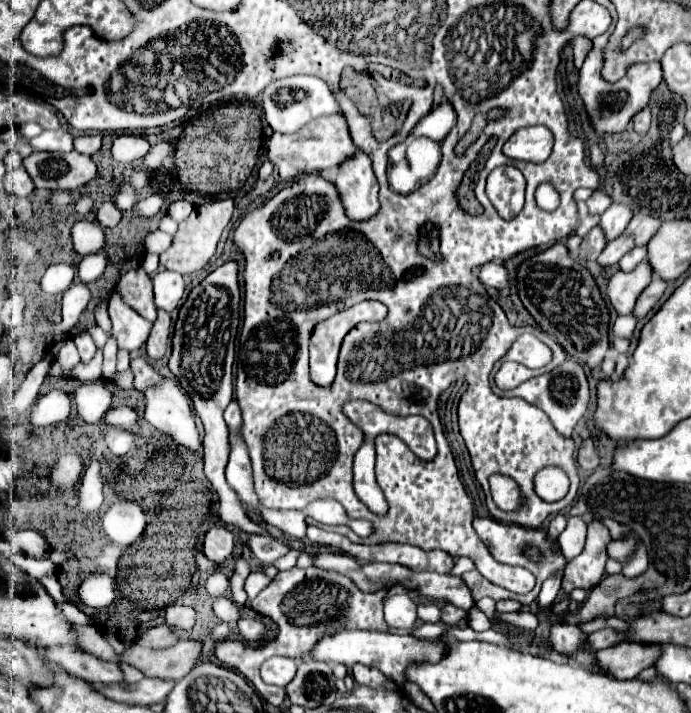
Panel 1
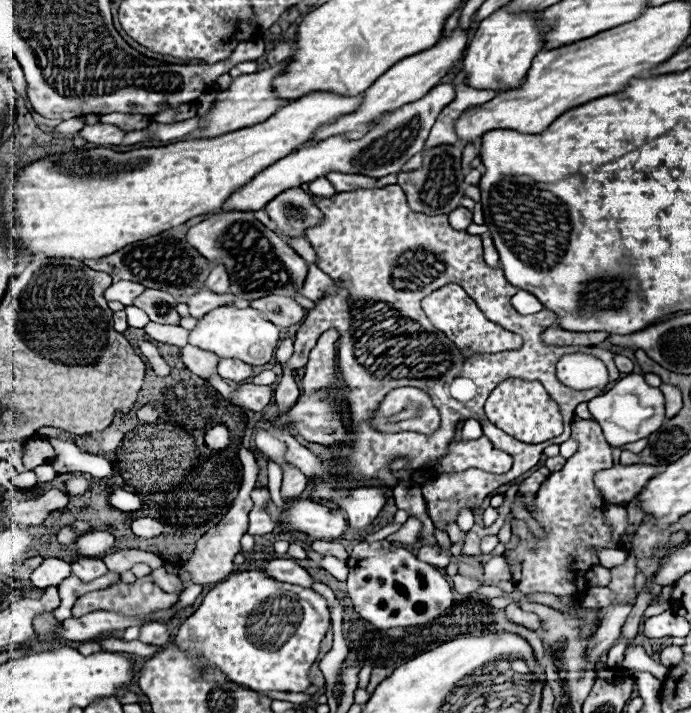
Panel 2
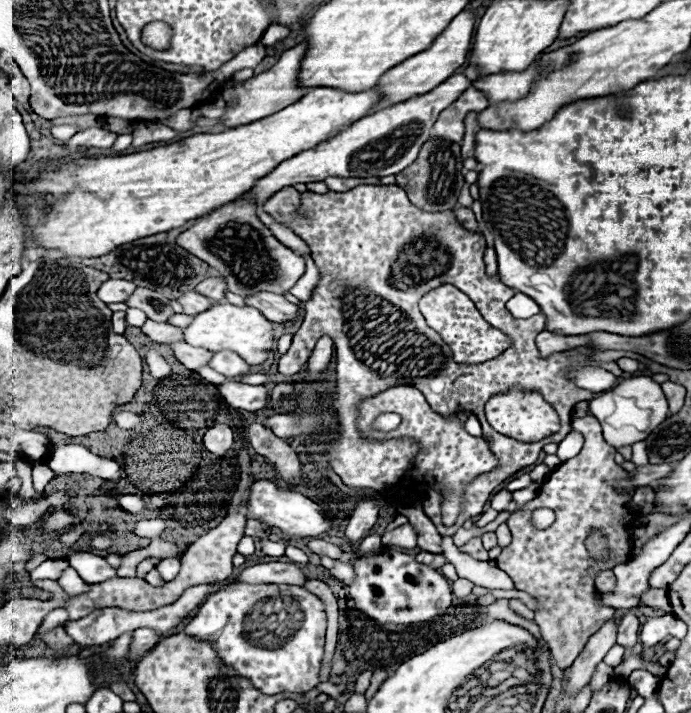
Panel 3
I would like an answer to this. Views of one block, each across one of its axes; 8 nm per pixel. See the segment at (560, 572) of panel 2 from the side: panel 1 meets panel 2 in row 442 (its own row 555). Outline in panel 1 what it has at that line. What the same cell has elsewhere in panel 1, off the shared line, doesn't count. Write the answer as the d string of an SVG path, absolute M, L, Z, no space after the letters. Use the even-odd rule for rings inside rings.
M594 520L588 526L586 546L584 546L582 554L576 556L564 570L562 588L566 594L570 594L574 588L590 590L592 586L596 586L602 580L604 566L608 560L606 548L608 548L610 540L612 540L610 532L600 520Z

